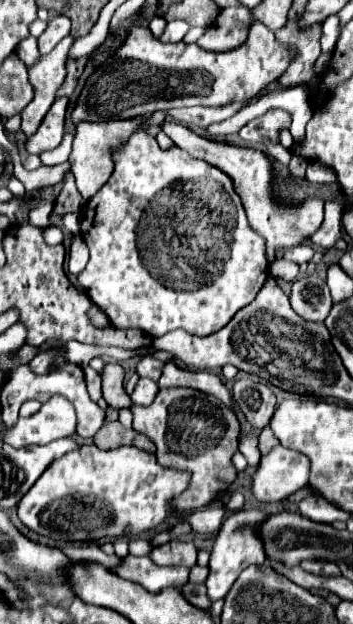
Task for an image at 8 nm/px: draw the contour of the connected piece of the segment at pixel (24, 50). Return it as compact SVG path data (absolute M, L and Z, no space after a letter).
M33 36L26 38L20 43L16 53L26 66L31 66L33 63L36 63L40 57L37 38Z

